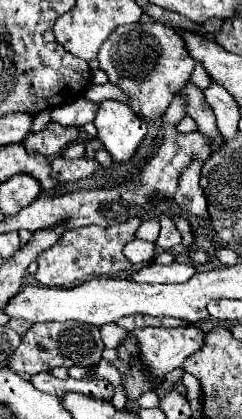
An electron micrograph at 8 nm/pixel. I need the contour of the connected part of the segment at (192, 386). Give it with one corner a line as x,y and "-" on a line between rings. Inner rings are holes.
184,373
181,382
186,393
185,396
187,396
187,400
189,400
189,402
194,399
200,398
200,396
202,395
201,386
199,381
193,375

